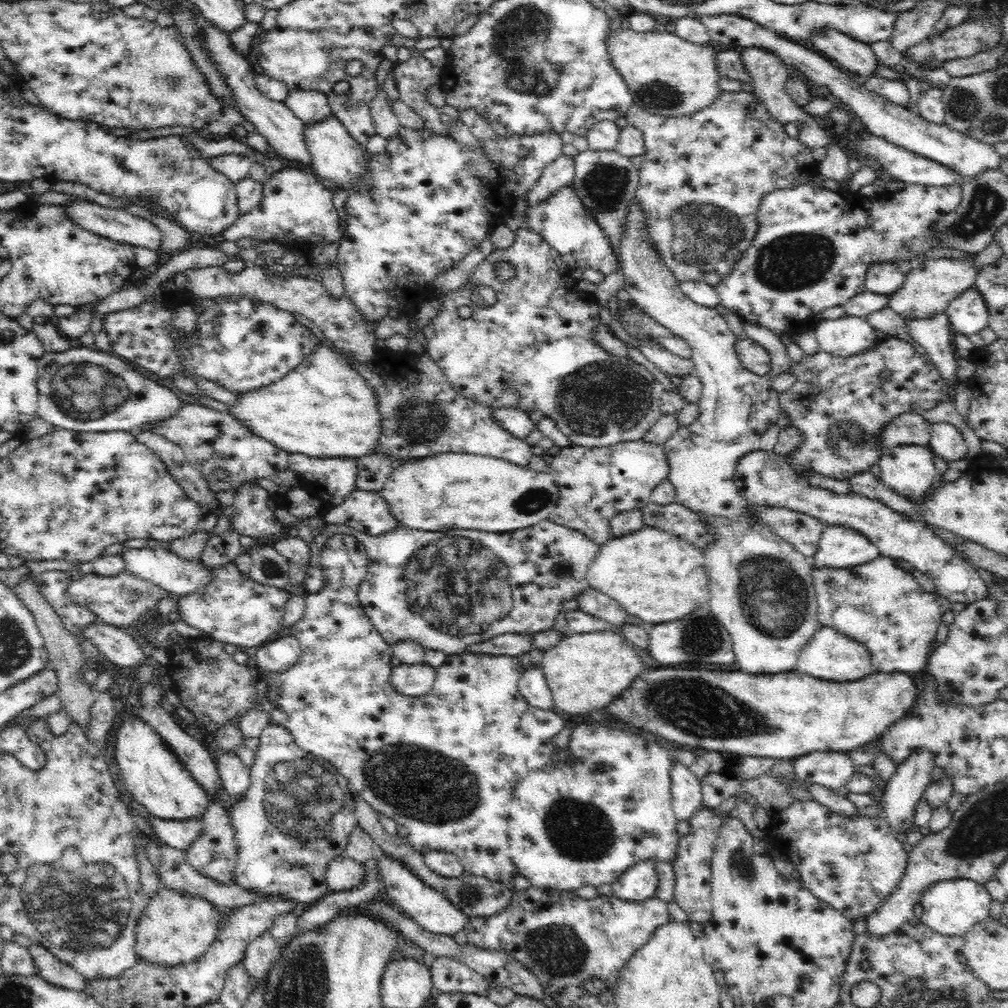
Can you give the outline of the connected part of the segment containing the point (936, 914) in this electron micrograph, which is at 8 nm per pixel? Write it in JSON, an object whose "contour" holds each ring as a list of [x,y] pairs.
{"contour":[[[941,880],[931,884],[922,892],[914,908],[913,916],[934,932],[939,932],[944,936],[962,937],[974,924],[989,917],[992,901],[986,887],[972,880]]]}

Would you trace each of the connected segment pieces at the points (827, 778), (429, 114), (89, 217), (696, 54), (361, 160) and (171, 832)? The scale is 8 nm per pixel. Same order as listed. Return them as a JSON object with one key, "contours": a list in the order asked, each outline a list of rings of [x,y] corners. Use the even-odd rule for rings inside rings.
{"contours":[[[[812,752],[792,760],[800,781],[838,791],[856,774],[853,760],[844,752]]],[[[412,48],[410,58],[406,62],[397,60],[390,73],[398,98],[421,116],[425,128],[440,135],[449,135],[447,126],[440,120],[440,109],[429,103],[426,95],[430,86],[444,83],[443,71],[434,68],[422,52]]],[[[76,201],[64,205],[63,211],[72,222],[79,224],[90,232],[104,236],[105,239],[116,240],[117,243],[129,244],[132,247],[142,246],[155,252],[158,252],[161,247],[162,233],[155,223],[140,216],[134,216],[123,208],[103,207],[94,202]]],[[[622,30],[607,39],[607,56],[623,76],[633,104],[661,117],[688,116],[703,111],[722,93],[717,52],[712,42],[694,44],[670,32]]],[[[328,114],[324,117],[322,121],[315,121],[303,127],[304,143],[310,155],[312,172],[334,182],[334,188],[342,190],[348,190],[350,186],[356,188],[360,176],[366,174],[368,154],[364,146],[350,136],[348,130],[334,115]]],[[[148,814],[146,827],[150,836],[157,842],[182,851],[192,844],[194,836],[200,836],[202,821],[200,818],[164,820],[154,814]]]]}

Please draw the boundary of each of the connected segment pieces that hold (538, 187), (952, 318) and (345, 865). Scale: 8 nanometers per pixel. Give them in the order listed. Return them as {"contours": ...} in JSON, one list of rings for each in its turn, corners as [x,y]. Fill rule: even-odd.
{"contours":[[[[564,153],[544,167],[542,176],[535,184],[535,187],[528,193],[526,200],[528,204],[538,204],[544,202],[552,192],[560,190],[564,184],[571,184],[575,175],[574,156],[568,156]]],[[[974,285],[952,300],[945,313],[954,333],[970,336],[989,324],[986,301]]],[[[342,855],[328,864],[326,878],[331,892],[348,892],[365,881],[365,865]]]]}

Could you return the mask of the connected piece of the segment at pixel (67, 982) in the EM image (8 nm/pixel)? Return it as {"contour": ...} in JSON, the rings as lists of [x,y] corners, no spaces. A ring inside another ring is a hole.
{"contour":[[[32,944],[29,954],[35,965],[36,976],[59,988],[82,992],[86,979],[55,958],[48,949]]]}

